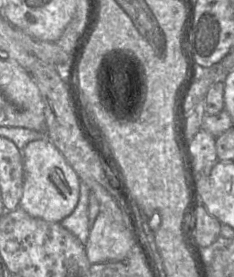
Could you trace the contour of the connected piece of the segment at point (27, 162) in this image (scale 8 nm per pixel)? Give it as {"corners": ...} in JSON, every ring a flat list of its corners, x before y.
{"corners":[[47,137,29,142,21,151,24,183,19,208,31,217,60,223,78,203,81,184,78,175]]}

